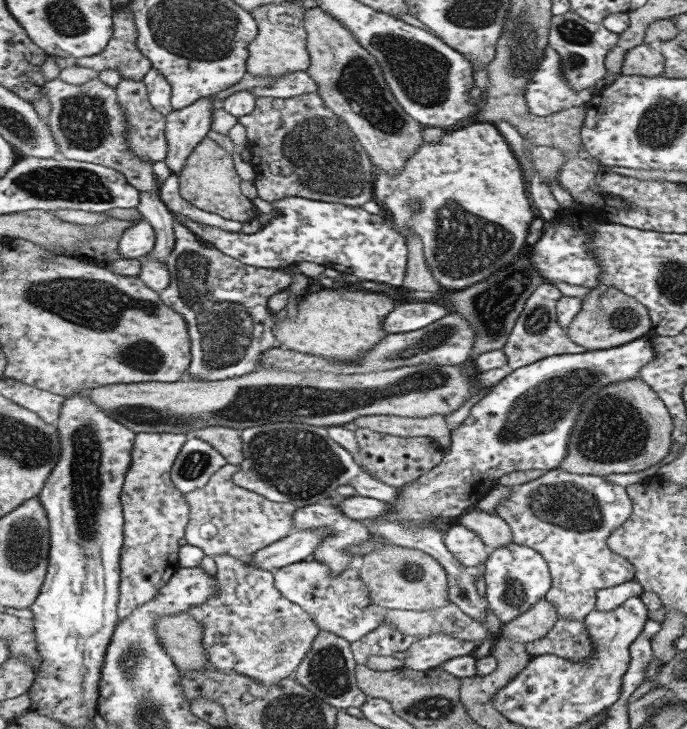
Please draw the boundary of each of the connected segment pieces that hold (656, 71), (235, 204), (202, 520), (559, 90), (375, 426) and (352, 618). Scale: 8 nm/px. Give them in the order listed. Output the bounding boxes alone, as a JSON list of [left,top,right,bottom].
[[621,43,665,76],[180,137,258,223],[184,462,297,559],[525,46,594,117],[353,415,451,450],[274,560,388,642]]

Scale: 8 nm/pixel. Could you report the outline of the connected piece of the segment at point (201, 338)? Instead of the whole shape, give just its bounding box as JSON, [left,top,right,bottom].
[160,220,292,380]

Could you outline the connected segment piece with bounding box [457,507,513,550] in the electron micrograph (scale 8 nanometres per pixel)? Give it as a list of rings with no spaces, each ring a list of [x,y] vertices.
[[[474,507],[457,519],[458,524],[473,530],[491,550],[513,542],[510,525],[497,514],[488,514]]]

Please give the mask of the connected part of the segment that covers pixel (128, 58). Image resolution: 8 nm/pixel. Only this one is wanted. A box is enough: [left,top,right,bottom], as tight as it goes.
[67,8,151,81]

